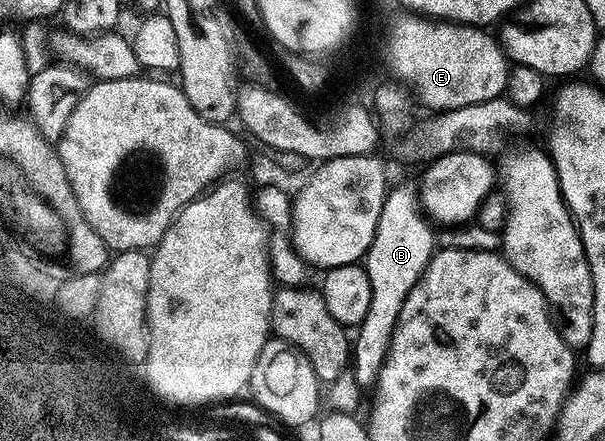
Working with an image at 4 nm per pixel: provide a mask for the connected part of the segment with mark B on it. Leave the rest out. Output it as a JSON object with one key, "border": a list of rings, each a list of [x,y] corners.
{"border":[[[414,186],[399,187],[396,191],[394,188],[388,194],[377,225],[377,237],[365,260],[369,281],[373,281],[373,305],[369,305],[369,317],[365,317],[363,324],[357,328],[353,343],[353,374],[361,389],[371,389],[378,384],[381,369],[393,345],[393,333],[399,324],[401,309],[405,309],[409,293],[413,293],[437,254],[437,231],[434,229]]]}

